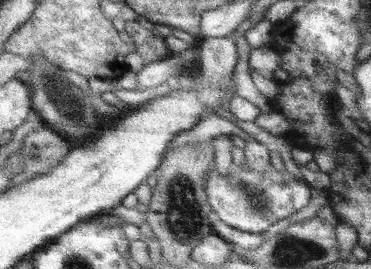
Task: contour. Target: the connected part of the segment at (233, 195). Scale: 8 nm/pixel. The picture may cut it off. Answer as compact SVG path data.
M245 160L239 166L231 163L224 176L220 176L216 170L208 172L204 182L207 202L215 218L231 228L253 234L261 233L270 224L301 210L308 205L311 196L310 186L296 180L285 168L275 170L269 164L264 172L256 172L250 170Z

